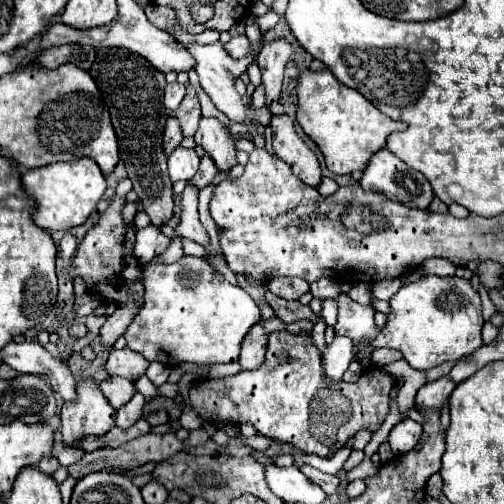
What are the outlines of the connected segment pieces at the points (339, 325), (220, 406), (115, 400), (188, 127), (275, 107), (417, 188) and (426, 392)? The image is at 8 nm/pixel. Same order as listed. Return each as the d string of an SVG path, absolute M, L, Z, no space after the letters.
M340 292L334 298L338 306L338 322L334 326L336 334L348 336L354 344L358 342L372 342L374 336L382 332L374 324L374 308L372 306L360 306L352 298L348 298L346 292Z
M272 332L268 338L266 360L258 370L238 372L234 376L226 376L220 380L205 378L193 383L189 391L190 406L198 416L206 422L232 422L232 424L252 424L262 436L268 436L278 442L292 444L304 454L316 454L322 458L332 456L340 450L360 428L368 428L376 432L386 414L390 412L390 392L394 388L394 378L380 368L370 368L370 376L362 374L362 378L354 384L328 382L322 372L320 352L312 344L310 336L292 334L292 332Z
M108 378L104 382L100 382L100 390L104 392L104 396L108 398L108 402L114 406L114 408L120 408L124 406L136 392L134 384L126 378Z
M186 84L186 96L184 96L180 108L174 110L172 114L180 120L184 136L194 136L202 114L200 114L200 102L198 102L198 96L196 96L196 90L192 84Z
M274 40L272 44L264 46L260 50L260 56L256 64L260 66L262 72L262 84L266 88L266 108L272 114L282 114L284 108L280 104L280 94L282 94L282 74L284 66L292 54L292 48L286 40Z
M384 148L384 150L380 150L380 154L372 156L372 160L368 162L364 176L360 180L360 186L366 192L378 192L378 194L384 194L386 198L390 198L394 202L400 202L408 208L420 208L420 210L426 210L434 198L430 182L418 170L410 168L398 156L394 156L388 148Z
M448 376L428 382L418 390L416 406L424 408L424 410L438 410L440 412L444 408L444 404L448 402L454 388L456 388L456 384Z

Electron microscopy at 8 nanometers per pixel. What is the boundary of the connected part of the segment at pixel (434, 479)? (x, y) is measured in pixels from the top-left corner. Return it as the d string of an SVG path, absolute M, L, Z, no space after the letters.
M436 473L432 475L428 480L427 494L434 498L435 500L438 500L440 494L442 493L442 487L443 487L442 477L440 473Z

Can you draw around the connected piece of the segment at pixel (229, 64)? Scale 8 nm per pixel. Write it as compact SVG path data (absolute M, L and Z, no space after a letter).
M190 42L186 44L186 50L192 54L192 58L196 60L196 66L194 70L198 72L200 76L200 84L202 88L206 90L206 94L210 96L210 100L214 102L214 106L224 112L232 122L244 122L244 120L256 120L260 124L270 124L270 118L272 114L266 110L266 108L260 108L260 110L254 110L250 108L250 100L246 96L246 86L244 82L240 80L240 74L248 68L250 64L250 58L242 58L242 60L232 60L222 42L212 42L212 44L198 44L198 42Z

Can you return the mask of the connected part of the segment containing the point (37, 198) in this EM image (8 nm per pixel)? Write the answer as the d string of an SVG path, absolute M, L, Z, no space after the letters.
M80 158L74 162L58 162L26 170L22 176L22 188L34 202L32 206L34 224L46 232L58 230L66 232L72 226L84 224L86 218L96 210L98 200L104 196L106 180L92 158Z

